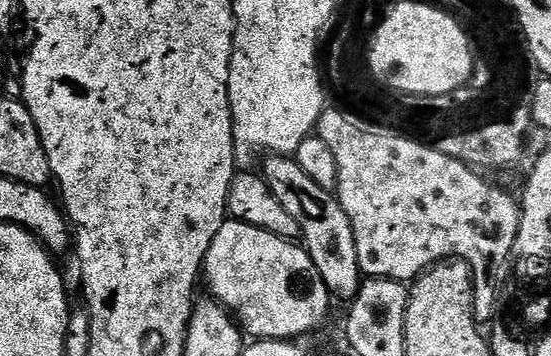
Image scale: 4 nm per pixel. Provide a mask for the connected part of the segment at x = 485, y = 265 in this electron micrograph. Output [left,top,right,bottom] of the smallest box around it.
[315,107,521,321]

